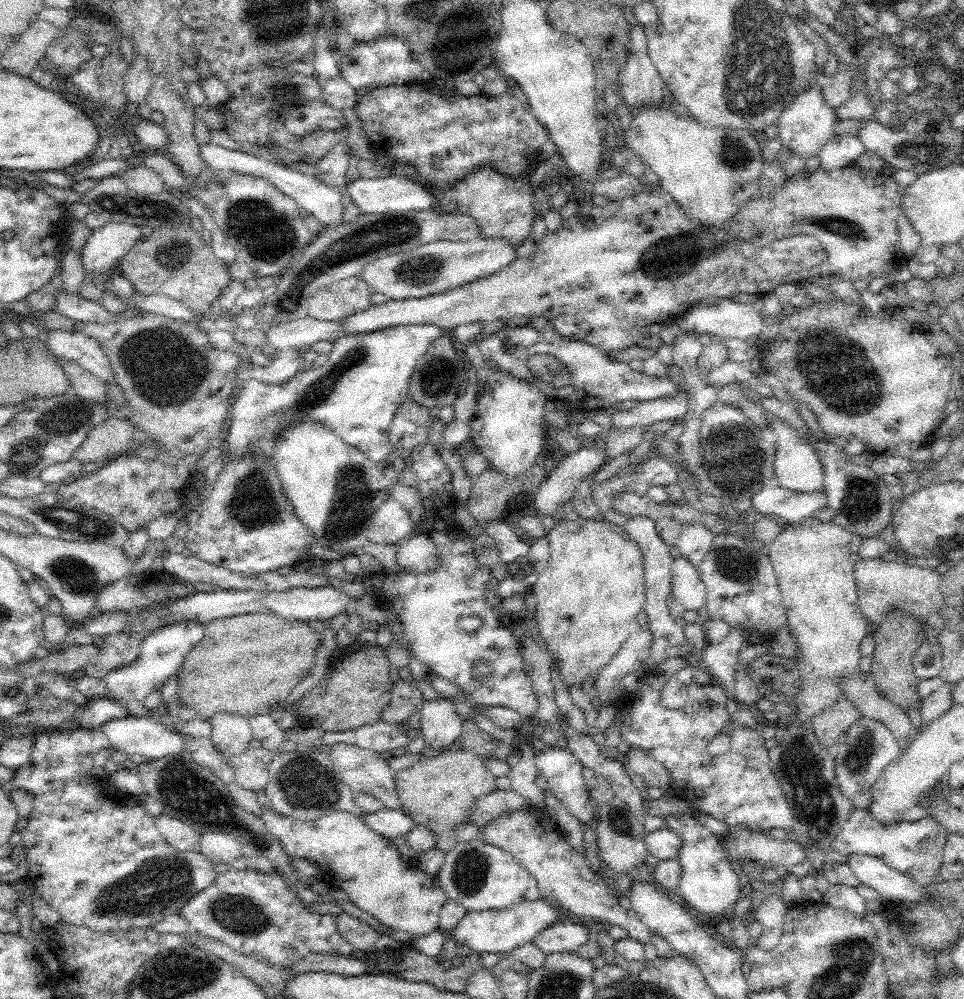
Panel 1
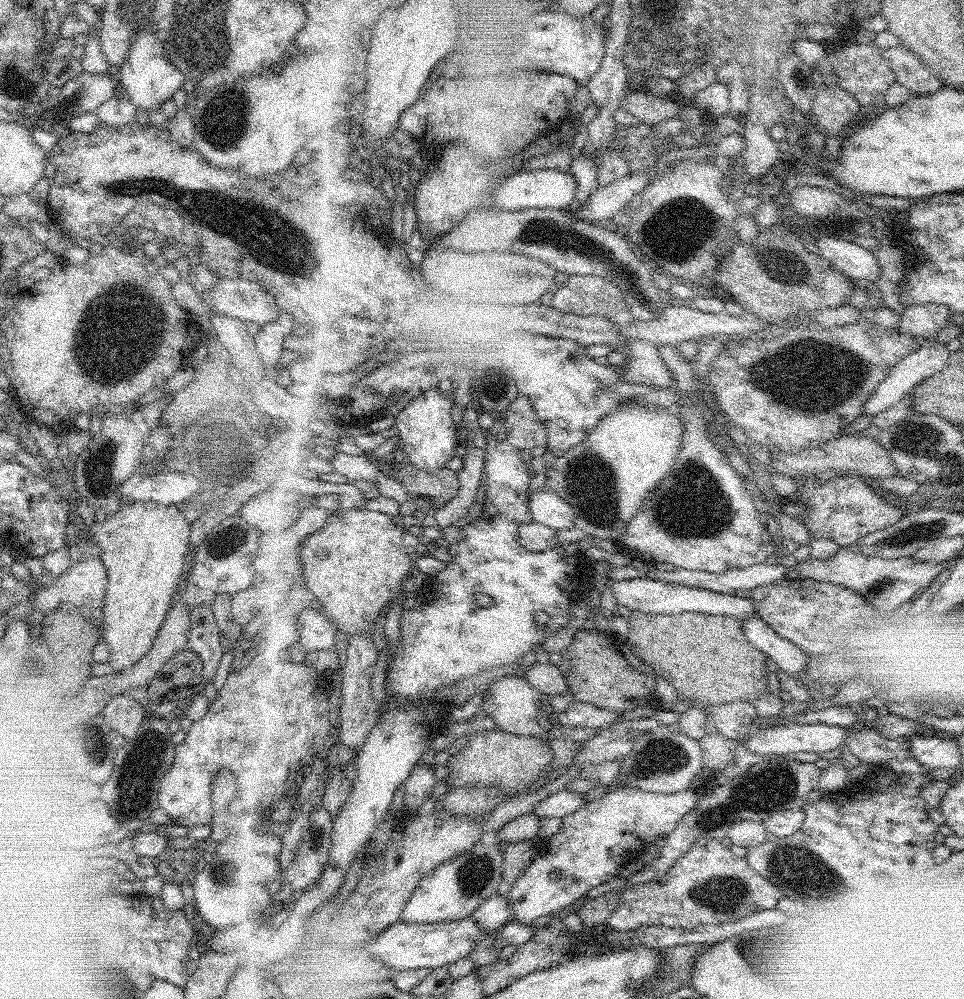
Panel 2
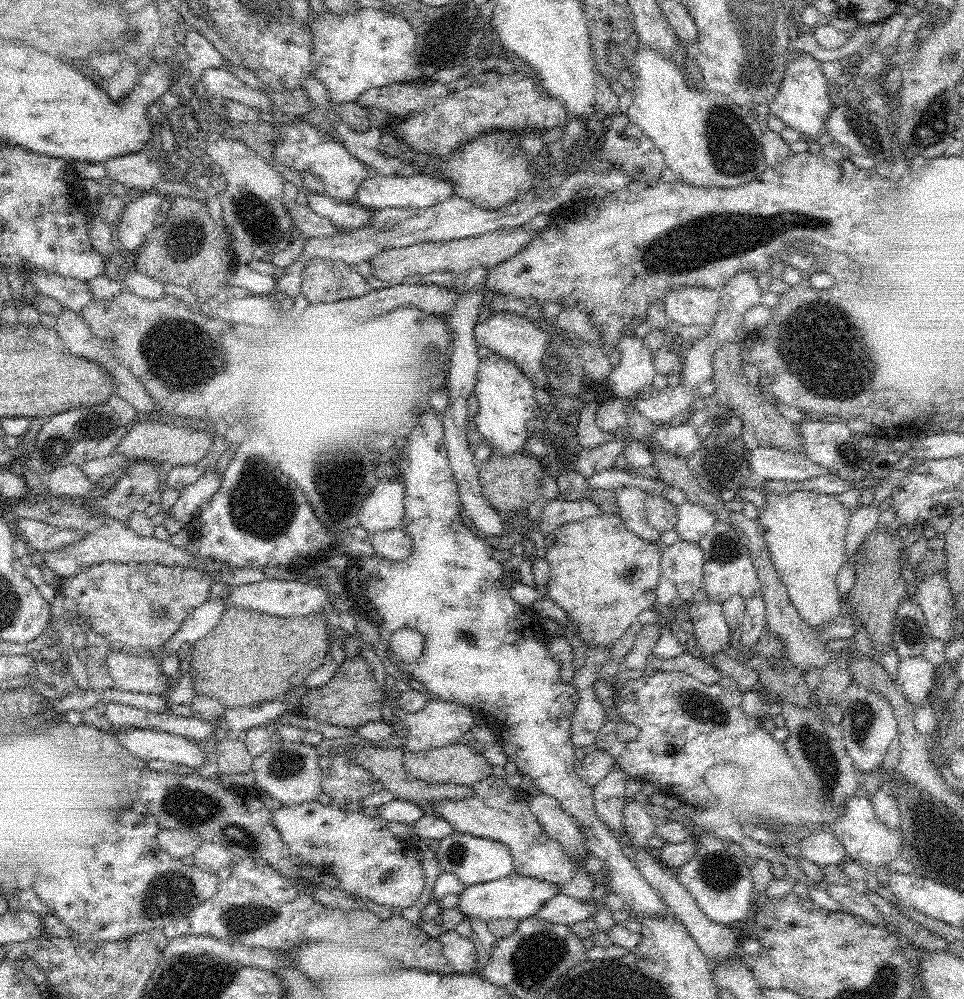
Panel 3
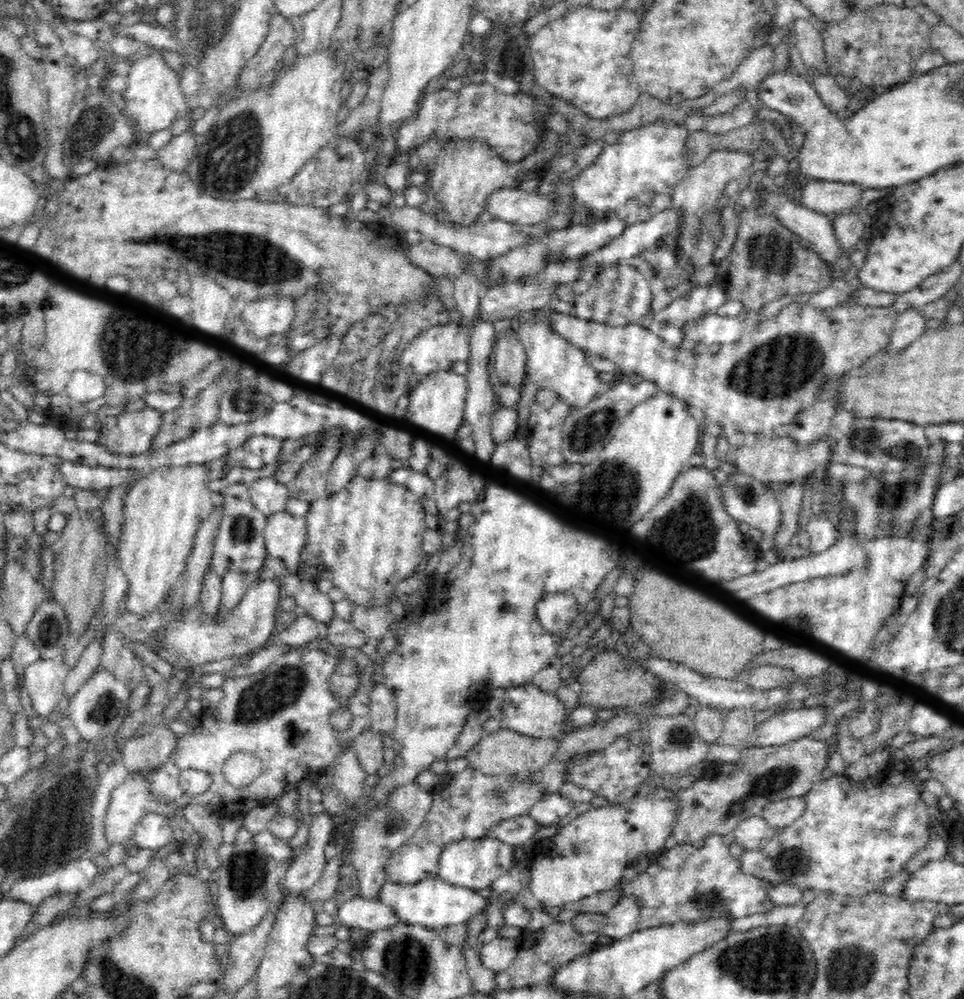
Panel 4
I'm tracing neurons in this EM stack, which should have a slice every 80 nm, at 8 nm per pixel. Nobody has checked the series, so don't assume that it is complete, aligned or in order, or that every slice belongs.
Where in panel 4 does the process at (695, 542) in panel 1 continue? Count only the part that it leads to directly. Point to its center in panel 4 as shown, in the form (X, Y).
(269, 496)

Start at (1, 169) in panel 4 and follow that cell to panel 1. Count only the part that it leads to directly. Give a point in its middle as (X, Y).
(944, 205)

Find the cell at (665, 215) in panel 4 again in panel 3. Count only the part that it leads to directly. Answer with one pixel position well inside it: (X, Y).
(307, 222)

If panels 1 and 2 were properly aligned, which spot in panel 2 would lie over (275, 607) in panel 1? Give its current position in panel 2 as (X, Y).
(680, 605)

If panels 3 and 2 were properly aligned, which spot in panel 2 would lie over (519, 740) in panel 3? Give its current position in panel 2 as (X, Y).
(421, 726)

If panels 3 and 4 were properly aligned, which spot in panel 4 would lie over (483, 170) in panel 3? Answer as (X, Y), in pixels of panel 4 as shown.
(470, 189)

